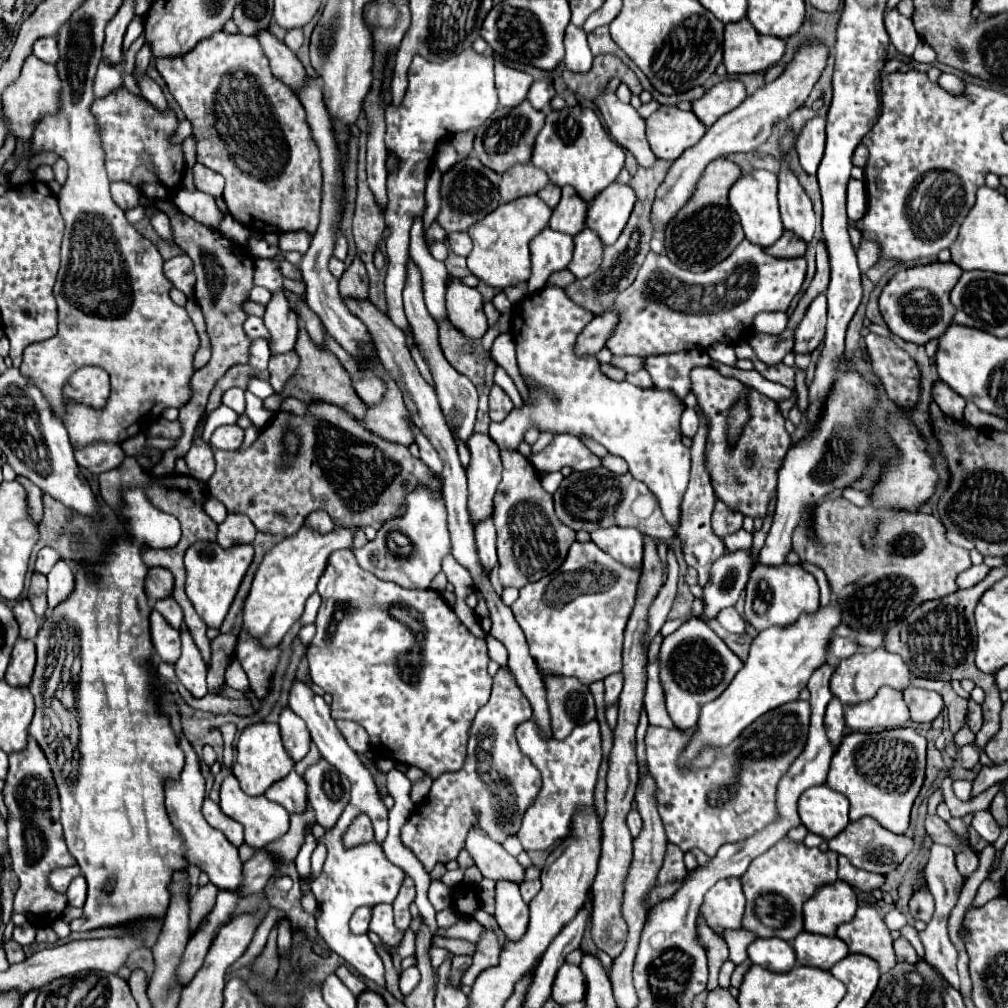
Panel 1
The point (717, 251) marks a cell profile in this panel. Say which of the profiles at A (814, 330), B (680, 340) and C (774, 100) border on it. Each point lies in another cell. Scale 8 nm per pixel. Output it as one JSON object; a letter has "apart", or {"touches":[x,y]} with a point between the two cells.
{"A":"apart","B":{"touches":[700,271]},"C":{"touches":[694,191]}}

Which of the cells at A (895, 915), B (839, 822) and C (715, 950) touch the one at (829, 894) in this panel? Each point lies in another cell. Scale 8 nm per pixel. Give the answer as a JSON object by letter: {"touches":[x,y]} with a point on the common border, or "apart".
{"A":"apart","B":"apart","C":"apart"}

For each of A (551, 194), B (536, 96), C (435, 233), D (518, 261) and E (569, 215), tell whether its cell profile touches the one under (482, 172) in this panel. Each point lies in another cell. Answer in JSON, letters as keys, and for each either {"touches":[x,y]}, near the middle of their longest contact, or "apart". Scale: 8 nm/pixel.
{"A":"apart","B":"apart","C":{"touches":[441,225]},"D":{"touches":[484,217]},"E":"apart"}

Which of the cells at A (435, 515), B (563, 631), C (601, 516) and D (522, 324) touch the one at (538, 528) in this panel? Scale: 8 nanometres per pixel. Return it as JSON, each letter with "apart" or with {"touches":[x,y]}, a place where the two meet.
{"A":"apart","B":{"touches":[553,572]},"C":{"touches":[559,518]},"D":{"touches":[508,449]}}

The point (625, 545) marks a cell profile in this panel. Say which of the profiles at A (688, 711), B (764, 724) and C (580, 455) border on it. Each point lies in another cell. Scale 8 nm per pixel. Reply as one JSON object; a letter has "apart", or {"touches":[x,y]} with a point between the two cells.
{"A":"apart","B":"apart","C":"apart"}

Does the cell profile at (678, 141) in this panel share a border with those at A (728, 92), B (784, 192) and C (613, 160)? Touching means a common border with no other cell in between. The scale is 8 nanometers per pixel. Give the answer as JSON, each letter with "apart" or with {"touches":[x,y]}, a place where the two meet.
{"A":{"touches":[699,119]},"B":"apart","C":"apart"}

